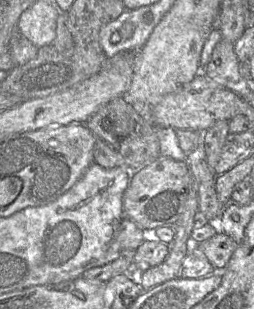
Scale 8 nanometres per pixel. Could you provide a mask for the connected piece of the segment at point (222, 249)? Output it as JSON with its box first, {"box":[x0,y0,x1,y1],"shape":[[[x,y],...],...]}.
{"box":[191,233,237,276],"shape":[[[217,233],[210,239],[194,246],[191,254],[204,256],[213,266],[214,276],[222,276],[232,254],[237,248],[236,242],[226,234]]]}

